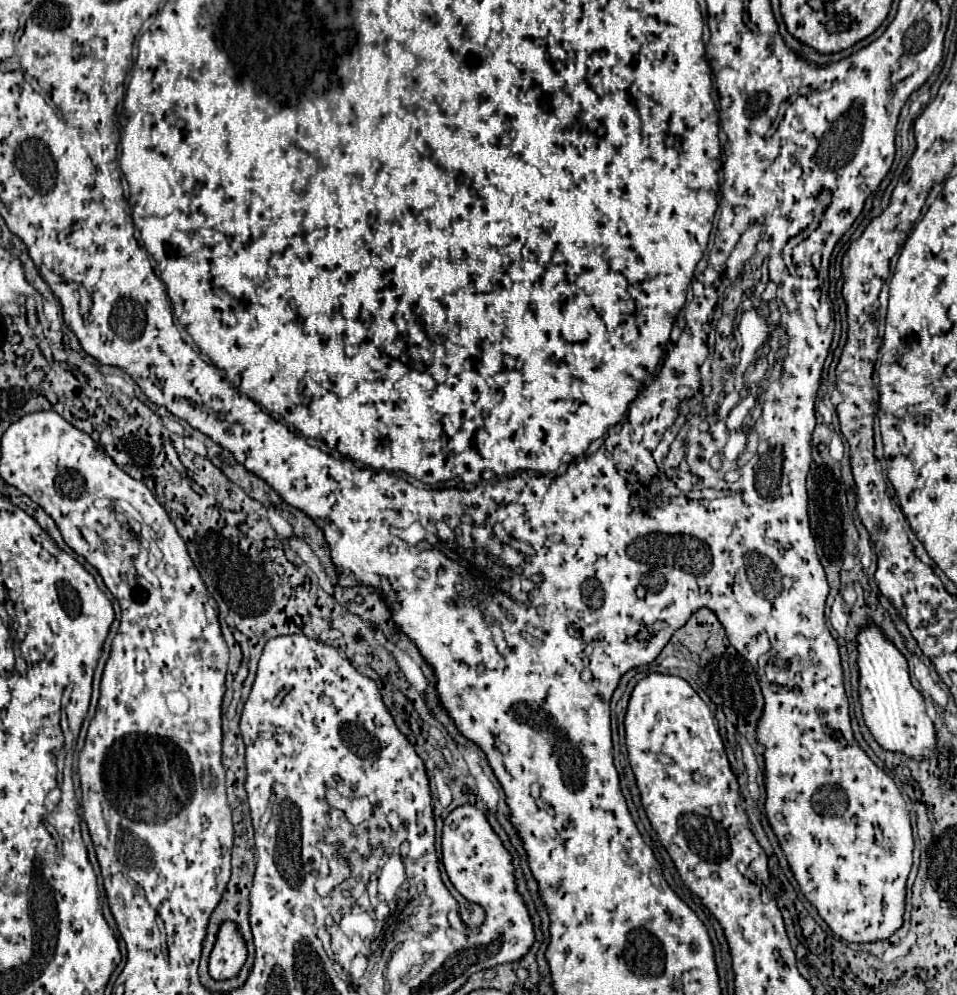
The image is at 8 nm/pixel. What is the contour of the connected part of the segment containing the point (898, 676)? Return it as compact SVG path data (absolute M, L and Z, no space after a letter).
M875 623L861 627L857 633L857 665L861 711L875 741L887 751L897 751L917 761L929 759L937 741L937 729L925 713L923 695L911 683L907 659Z

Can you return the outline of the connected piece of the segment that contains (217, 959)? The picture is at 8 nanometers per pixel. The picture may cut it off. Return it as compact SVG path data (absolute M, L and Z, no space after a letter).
M223 921L217 931L217 943L209 957L209 975L213 979L235 977L247 959L247 945L237 931L237 923Z

